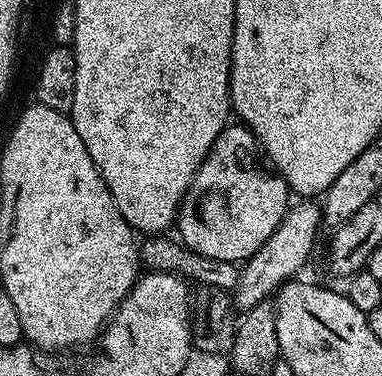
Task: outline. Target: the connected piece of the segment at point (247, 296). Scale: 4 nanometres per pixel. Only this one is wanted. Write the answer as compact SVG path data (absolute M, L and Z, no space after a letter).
M313 200L298 202L301 202L298 206L297 203L290 205L285 211L279 228L271 232L267 244L263 244L263 248L259 248L259 252L255 252L255 256L244 263L237 286L231 292L232 305L238 311L250 310L266 301L282 284L296 279L300 275L297 273L304 268L305 257L312 252L313 245L317 242L317 233L323 230L323 210Z

